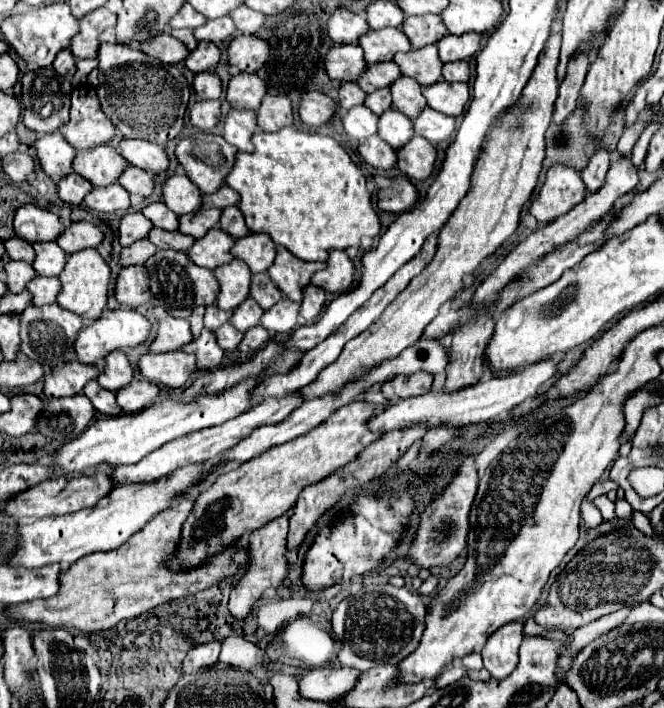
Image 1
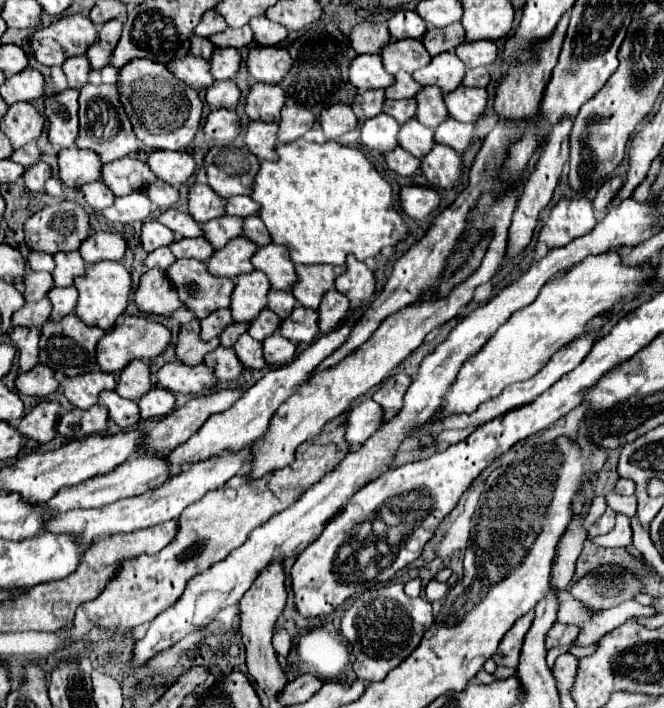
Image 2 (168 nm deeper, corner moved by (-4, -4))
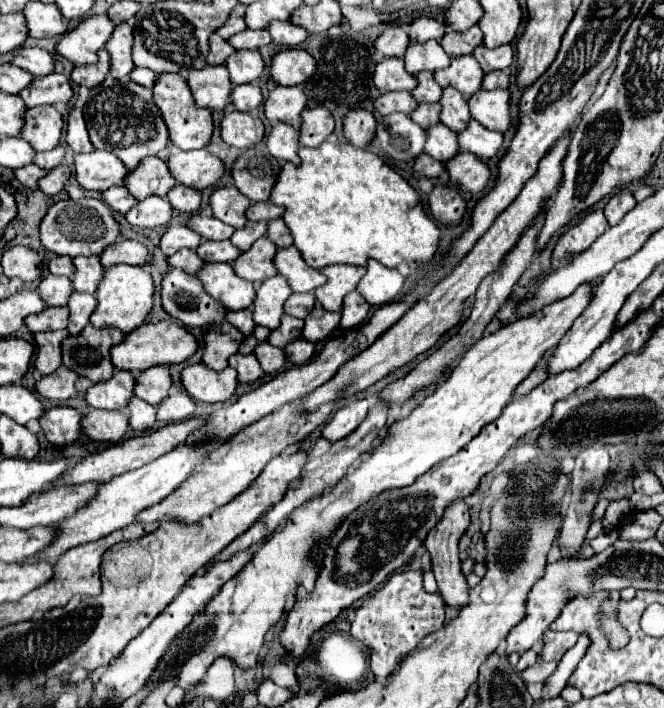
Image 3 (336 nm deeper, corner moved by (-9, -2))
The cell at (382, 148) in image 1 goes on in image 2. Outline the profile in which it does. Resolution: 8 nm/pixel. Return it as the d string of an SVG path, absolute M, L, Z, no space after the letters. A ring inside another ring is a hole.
M400 147L388 151L384 155L384 159L386 159L388 169L392 169L394 173L398 173L402 177L412 177L412 175L420 173L420 159L412 157L408 151L404 151Z

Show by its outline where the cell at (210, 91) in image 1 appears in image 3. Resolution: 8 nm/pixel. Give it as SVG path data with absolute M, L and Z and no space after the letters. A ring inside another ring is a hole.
M257 81L247 85L237 85L231 95L231 105L237 111L257 111L261 101L263 101L263 93Z

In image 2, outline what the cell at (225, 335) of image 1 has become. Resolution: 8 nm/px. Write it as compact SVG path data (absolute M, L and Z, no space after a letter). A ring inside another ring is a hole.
M248 333L240 335L238 343L234 345L234 351L238 355L238 359L252 369L262 369L266 365L266 361L262 359L262 343L254 341Z

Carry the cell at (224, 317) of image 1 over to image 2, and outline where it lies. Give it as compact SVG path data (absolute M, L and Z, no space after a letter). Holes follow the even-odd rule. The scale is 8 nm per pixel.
M232 323L220 333L220 345L222 347L232 347L238 341L238 335L248 331L248 323Z

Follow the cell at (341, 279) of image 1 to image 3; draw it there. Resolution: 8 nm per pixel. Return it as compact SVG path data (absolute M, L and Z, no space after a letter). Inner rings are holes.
M379 261L367 263L367 273L359 281L359 293L373 305L383 307L393 301L405 285L405 277L397 269L389 269Z

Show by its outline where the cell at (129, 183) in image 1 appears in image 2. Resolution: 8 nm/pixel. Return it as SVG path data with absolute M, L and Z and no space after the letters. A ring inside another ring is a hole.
M160 179L152 181L146 189L144 189L146 197L158 207L158 209L168 209L178 201L178 189L170 187L168 183L162 183Z

